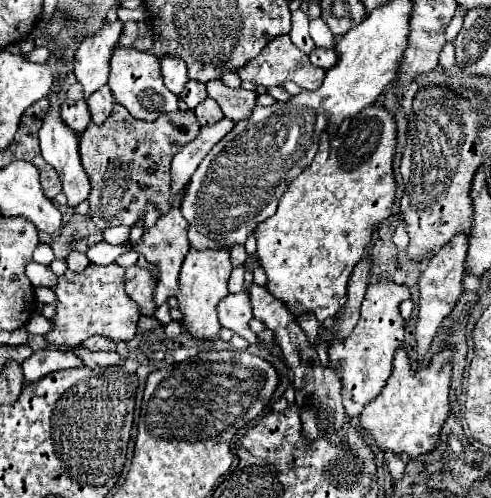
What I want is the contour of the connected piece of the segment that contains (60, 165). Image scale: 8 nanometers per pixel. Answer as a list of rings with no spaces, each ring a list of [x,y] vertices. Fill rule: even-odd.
[[[50,111],[42,119],[42,127],[40,127],[38,137],[40,137],[42,157],[46,159],[46,163],[54,165],[56,171],[58,171],[58,175],[60,175],[60,181],[64,185],[62,191],[68,197],[68,205],[76,207],[78,203],[82,203],[84,199],[88,199],[88,193],[90,193],[90,181],[88,181],[86,171],[82,169],[80,155],[78,155],[78,135],[64,123],[64,119],[56,111]]]

